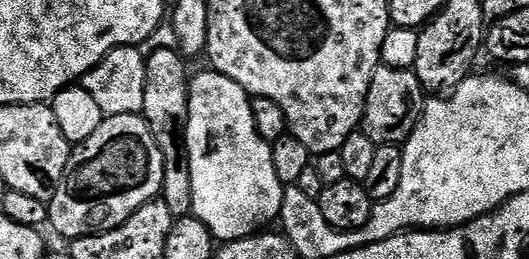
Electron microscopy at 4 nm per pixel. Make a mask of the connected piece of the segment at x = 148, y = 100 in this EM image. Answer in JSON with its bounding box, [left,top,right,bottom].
[143,48,193,218]

